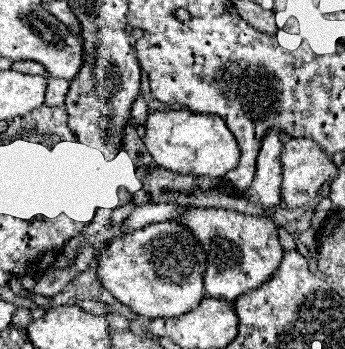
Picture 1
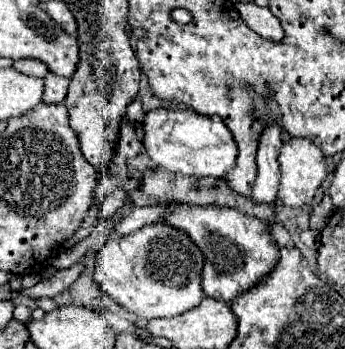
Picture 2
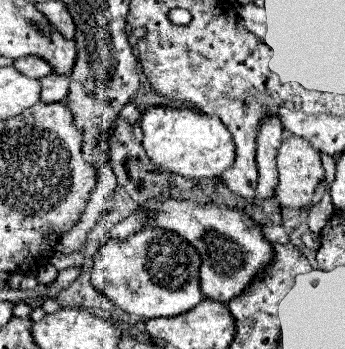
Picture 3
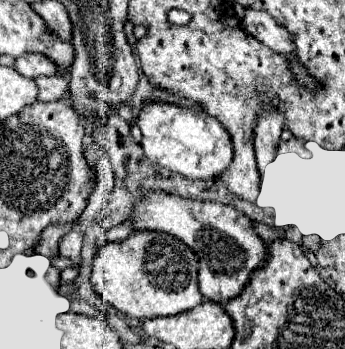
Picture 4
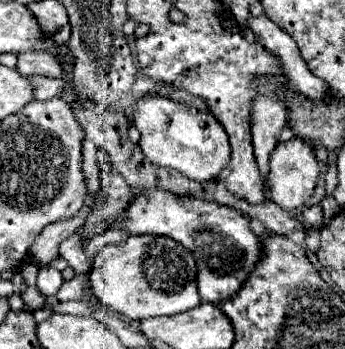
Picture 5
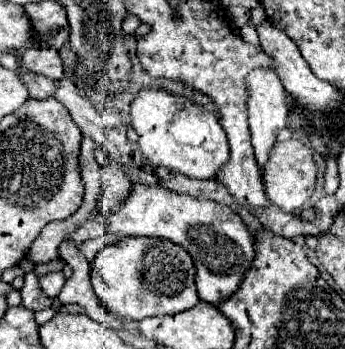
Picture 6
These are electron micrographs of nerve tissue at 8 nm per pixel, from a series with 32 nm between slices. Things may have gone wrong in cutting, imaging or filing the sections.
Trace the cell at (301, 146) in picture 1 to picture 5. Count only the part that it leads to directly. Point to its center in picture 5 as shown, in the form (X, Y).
(295, 170)

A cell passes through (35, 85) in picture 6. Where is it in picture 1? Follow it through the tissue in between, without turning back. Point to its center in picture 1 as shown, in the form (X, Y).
(56, 95)

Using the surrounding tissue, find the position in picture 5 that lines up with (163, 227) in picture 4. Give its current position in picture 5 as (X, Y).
(163, 227)

